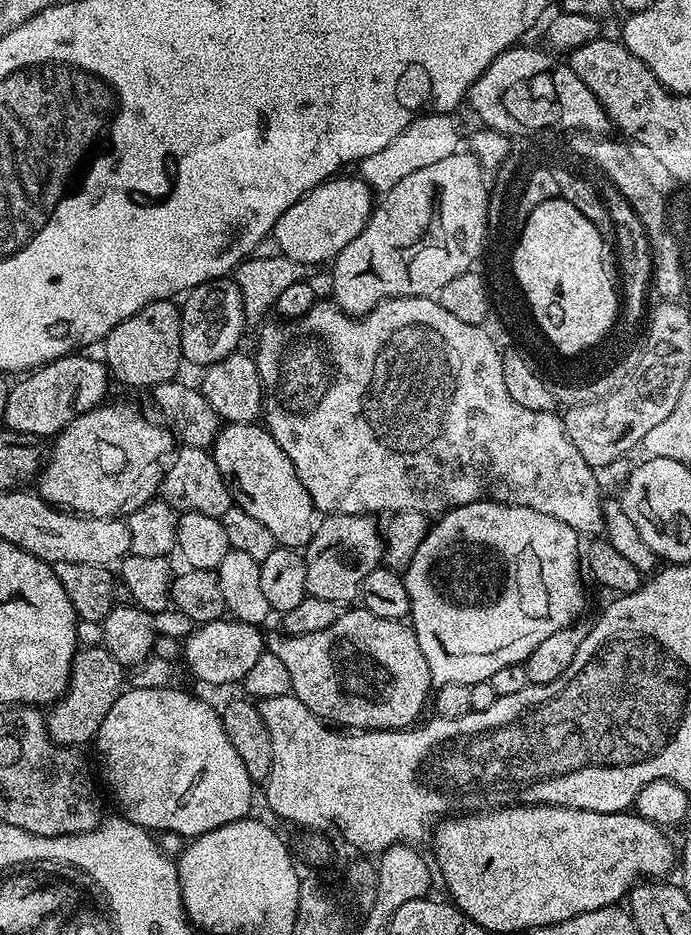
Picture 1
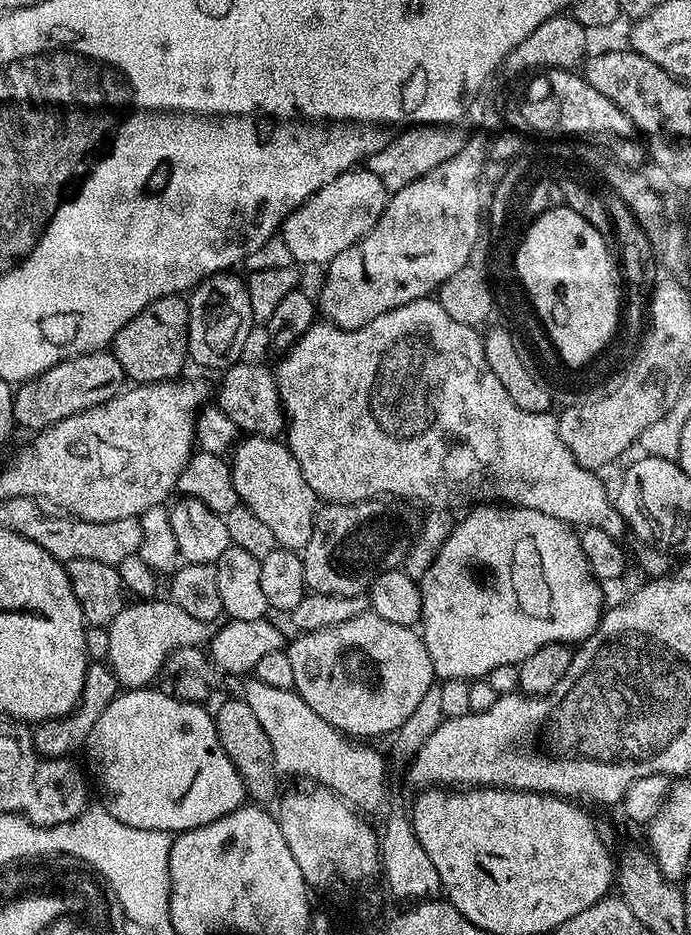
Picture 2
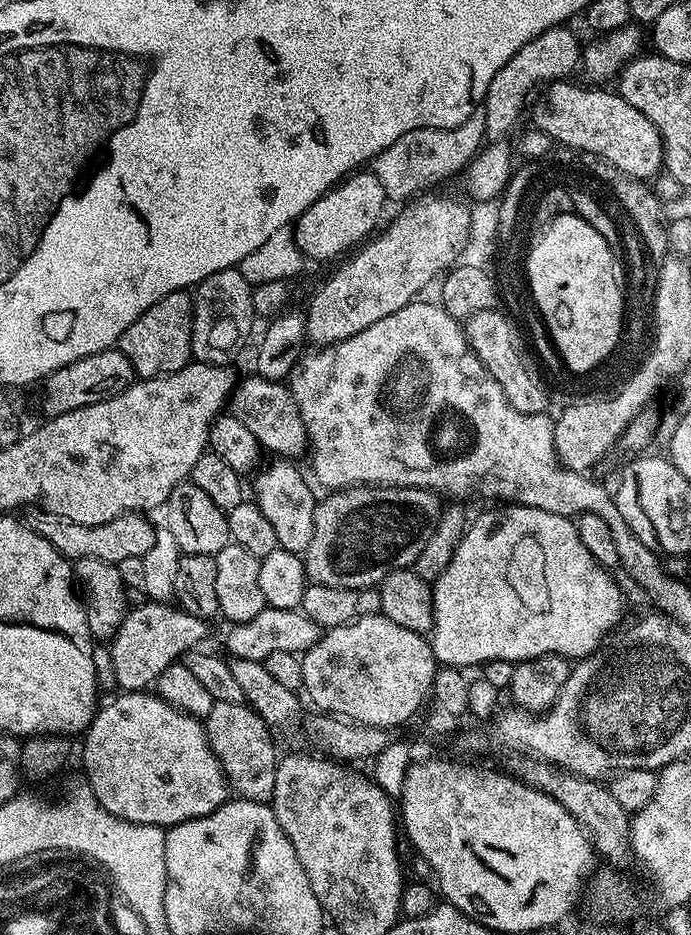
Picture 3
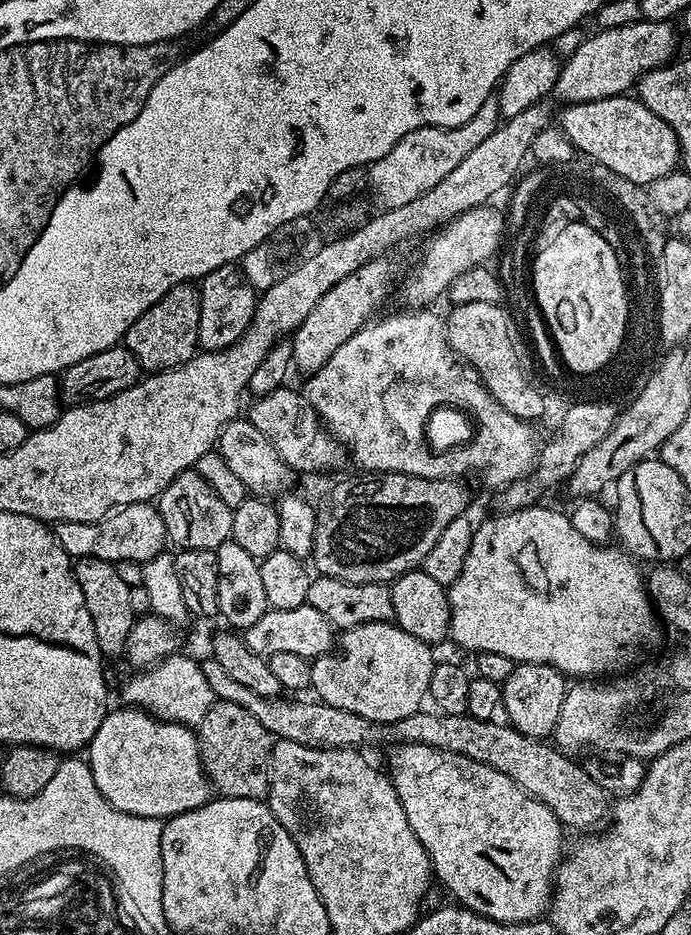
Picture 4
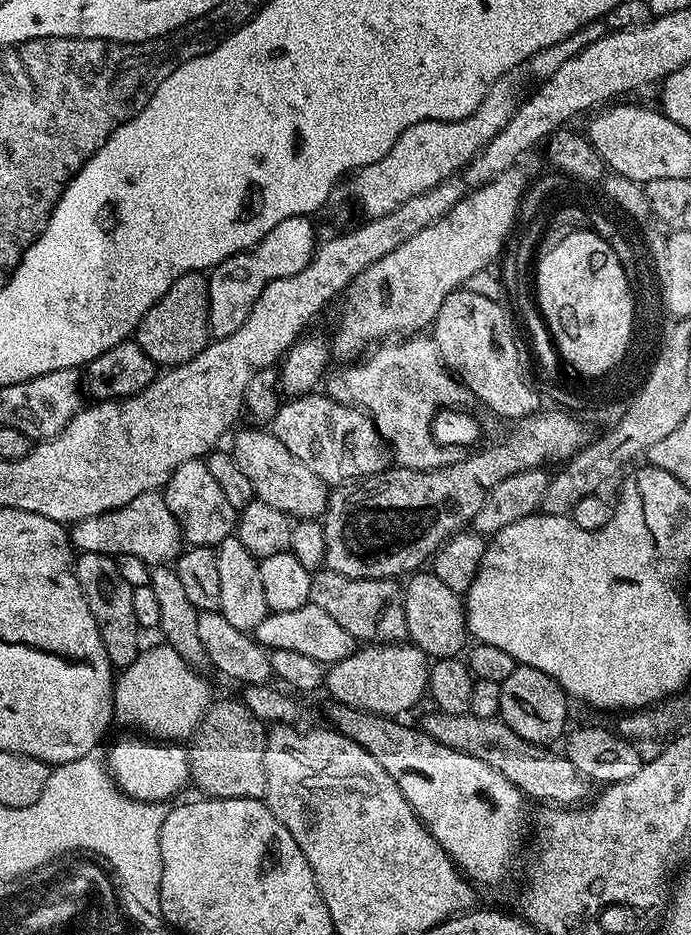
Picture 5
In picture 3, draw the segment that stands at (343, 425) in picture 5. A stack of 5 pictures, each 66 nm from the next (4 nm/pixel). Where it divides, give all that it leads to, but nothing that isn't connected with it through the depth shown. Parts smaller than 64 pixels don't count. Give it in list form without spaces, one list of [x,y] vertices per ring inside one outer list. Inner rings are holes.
[[[249,374],[245,380],[243,377],[232,390],[230,415],[244,423],[265,453],[273,452],[271,455],[276,458],[297,458],[303,452],[305,455],[308,448],[306,426],[287,383],[263,380],[255,374]]]

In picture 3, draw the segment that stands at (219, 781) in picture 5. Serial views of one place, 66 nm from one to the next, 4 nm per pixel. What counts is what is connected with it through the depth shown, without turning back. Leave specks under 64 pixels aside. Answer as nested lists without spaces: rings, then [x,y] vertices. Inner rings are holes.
[[[218,701],[213,703],[210,714],[203,717],[204,729],[208,732],[208,741],[218,758],[228,780],[228,787],[239,799],[253,800],[259,804],[268,804],[274,794],[278,751],[272,741],[273,729],[247,703]]]

